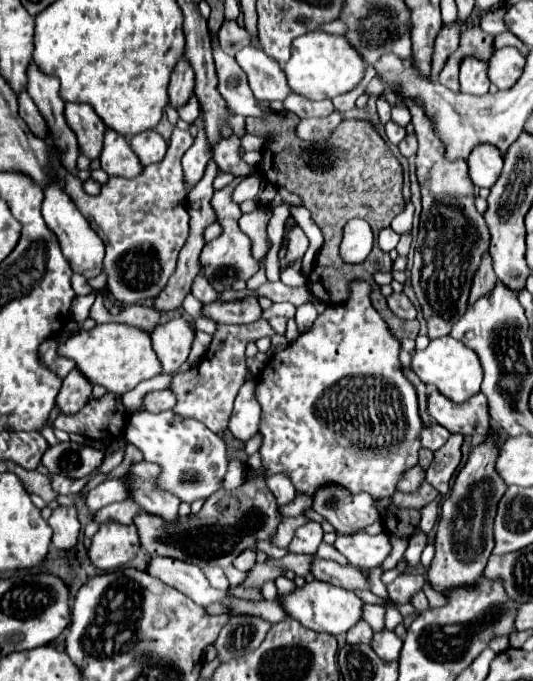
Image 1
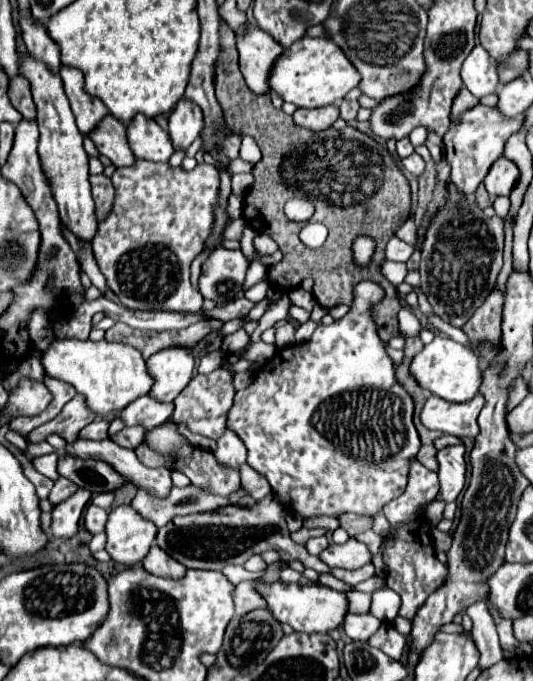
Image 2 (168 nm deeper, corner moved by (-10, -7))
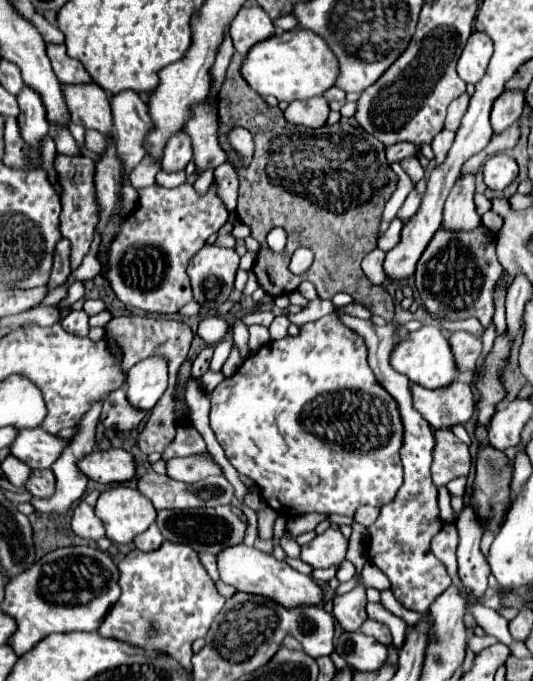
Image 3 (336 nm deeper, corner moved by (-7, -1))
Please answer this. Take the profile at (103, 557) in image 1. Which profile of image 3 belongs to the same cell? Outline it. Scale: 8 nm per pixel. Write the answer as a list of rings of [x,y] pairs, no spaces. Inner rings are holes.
[[[117,486],[101,492],[95,514],[103,520],[107,538],[115,544],[129,544],[137,534],[145,532],[157,516],[149,498],[129,486]]]

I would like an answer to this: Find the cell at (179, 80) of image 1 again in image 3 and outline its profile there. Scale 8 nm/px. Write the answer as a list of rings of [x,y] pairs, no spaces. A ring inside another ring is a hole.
[[[187,132],[175,134],[173,138],[169,138],[169,142],[165,146],[161,168],[165,172],[181,172],[189,164],[191,156],[193,156],[193,152],[191,152],[191,140],[189,140]]]

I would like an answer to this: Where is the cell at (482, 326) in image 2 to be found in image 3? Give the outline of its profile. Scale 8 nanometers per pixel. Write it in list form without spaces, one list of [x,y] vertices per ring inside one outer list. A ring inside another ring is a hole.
[[[453,332],[449,336],[451,350],[455,352],[455,366],[459,366],[459,380],[471,382],[471,376],[477,366],[477,358],[481,356],[481,340],[467,332]]]

